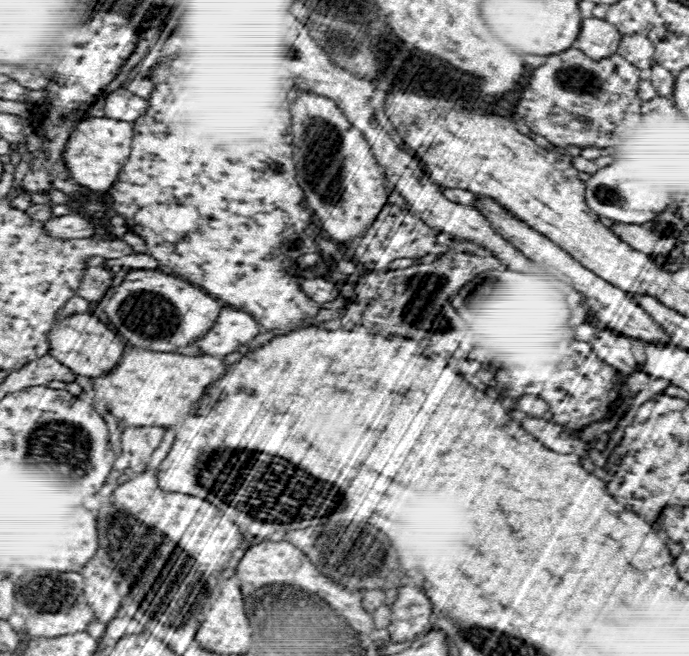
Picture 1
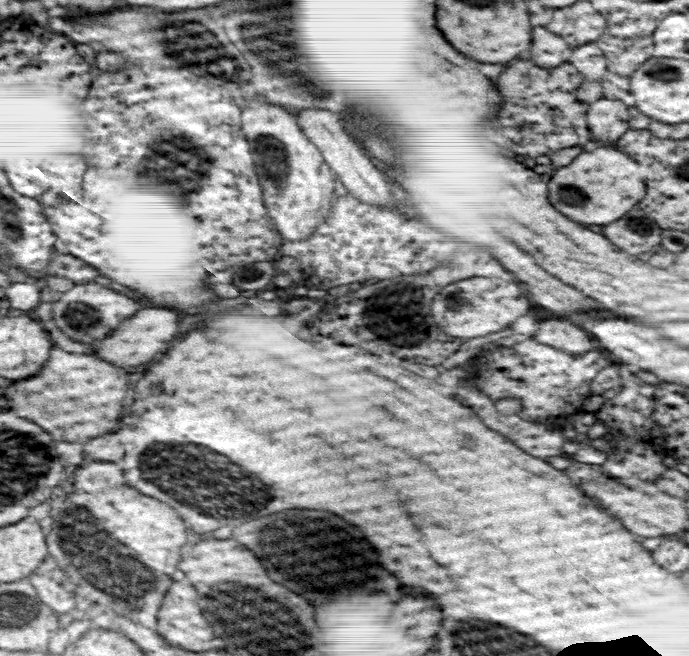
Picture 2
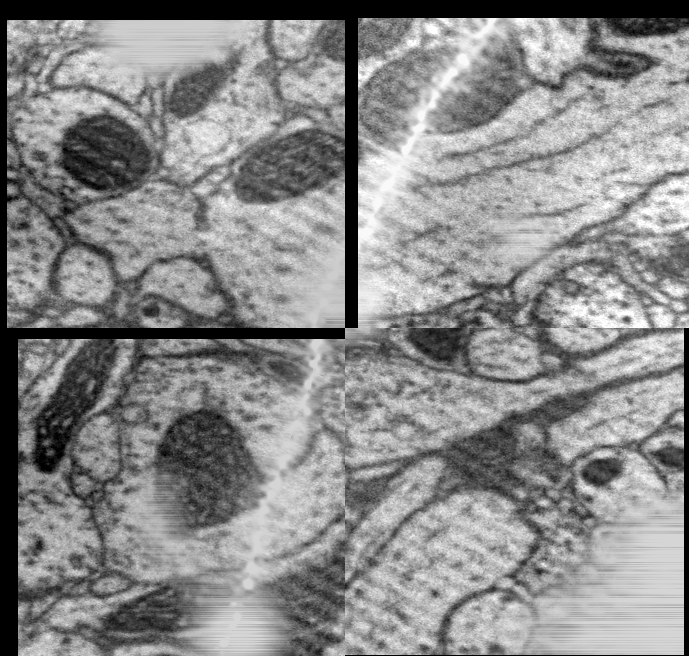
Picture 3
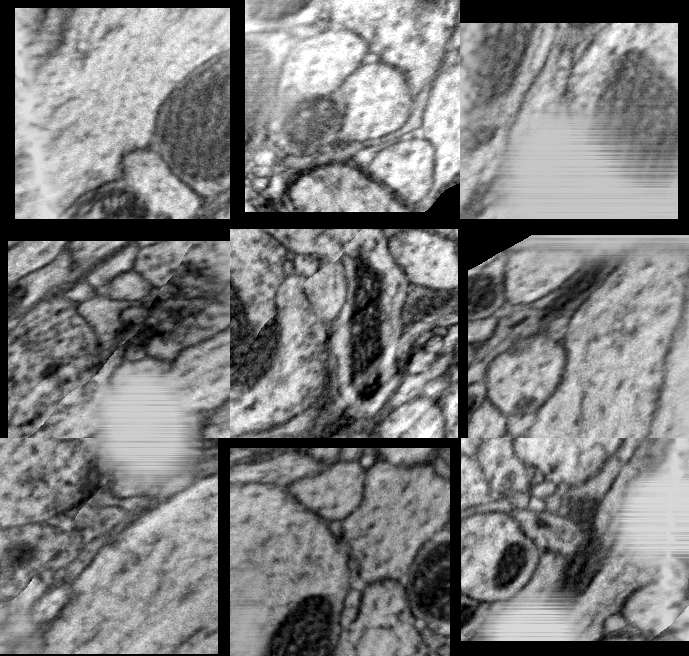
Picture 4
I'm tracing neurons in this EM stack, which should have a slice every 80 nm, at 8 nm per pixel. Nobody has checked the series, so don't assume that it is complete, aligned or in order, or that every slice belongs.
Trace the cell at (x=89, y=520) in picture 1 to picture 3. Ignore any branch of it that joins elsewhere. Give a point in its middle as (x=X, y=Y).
(x=114, y=70)

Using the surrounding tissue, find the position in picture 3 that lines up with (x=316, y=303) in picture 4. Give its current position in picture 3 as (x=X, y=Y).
(x=114, y=438)

